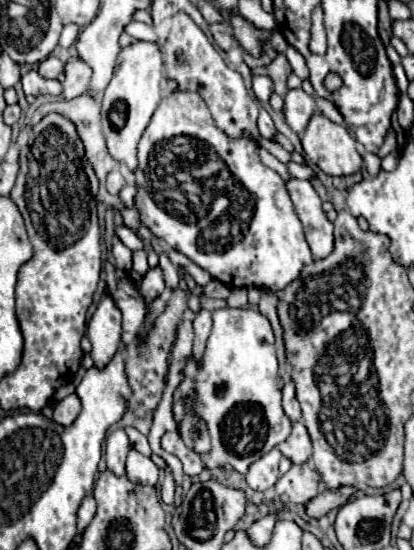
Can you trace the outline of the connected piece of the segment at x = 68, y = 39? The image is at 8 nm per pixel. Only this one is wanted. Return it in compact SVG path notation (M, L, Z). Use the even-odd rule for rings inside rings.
M70 24L67 28L64 28L61 32L59 45L65 48L70 47L78 37L79 27L74 24Z

